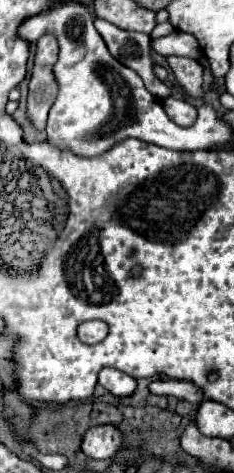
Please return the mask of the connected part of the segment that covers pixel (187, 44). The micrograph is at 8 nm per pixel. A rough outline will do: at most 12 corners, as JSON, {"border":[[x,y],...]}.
{"border":[[173,31],[151,41],[159,55],[201,59],[197,39]]}

